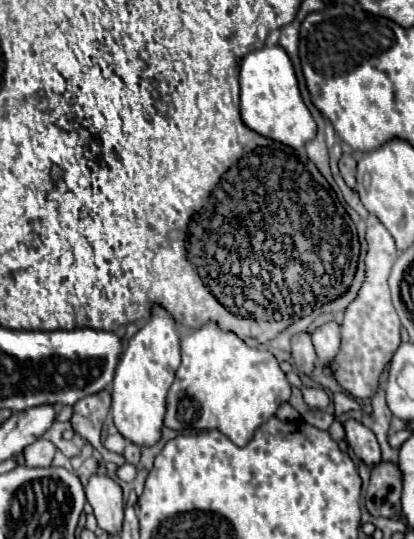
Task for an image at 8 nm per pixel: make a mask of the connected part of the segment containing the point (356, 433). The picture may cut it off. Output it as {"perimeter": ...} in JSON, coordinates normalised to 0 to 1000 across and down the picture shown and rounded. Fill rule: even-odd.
{"perimeter":[[[838,777],[833,803],[838,803],[838,822],[862,840],[862,848],[872,848],[891,863],[906,863],[920,855],[915,822],[911,822],[896,796],[882,796],[882,788],[857,777]]]}

